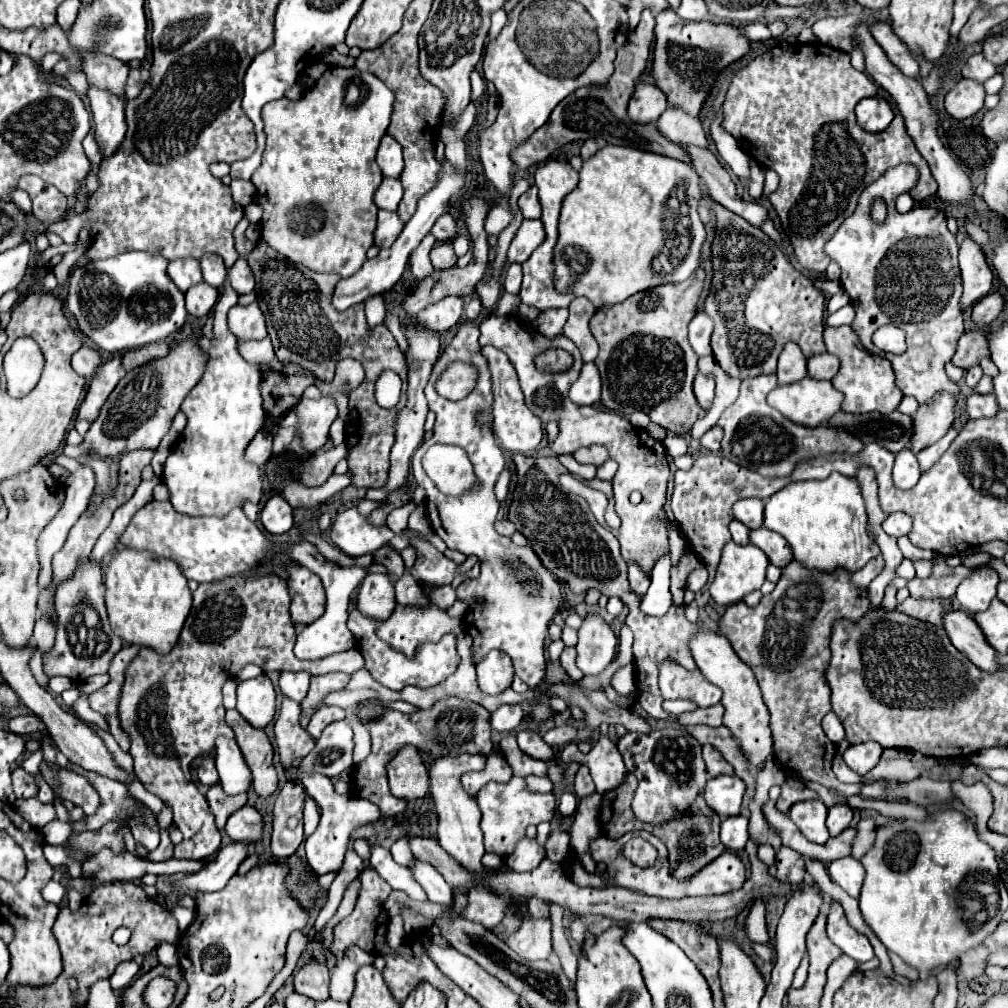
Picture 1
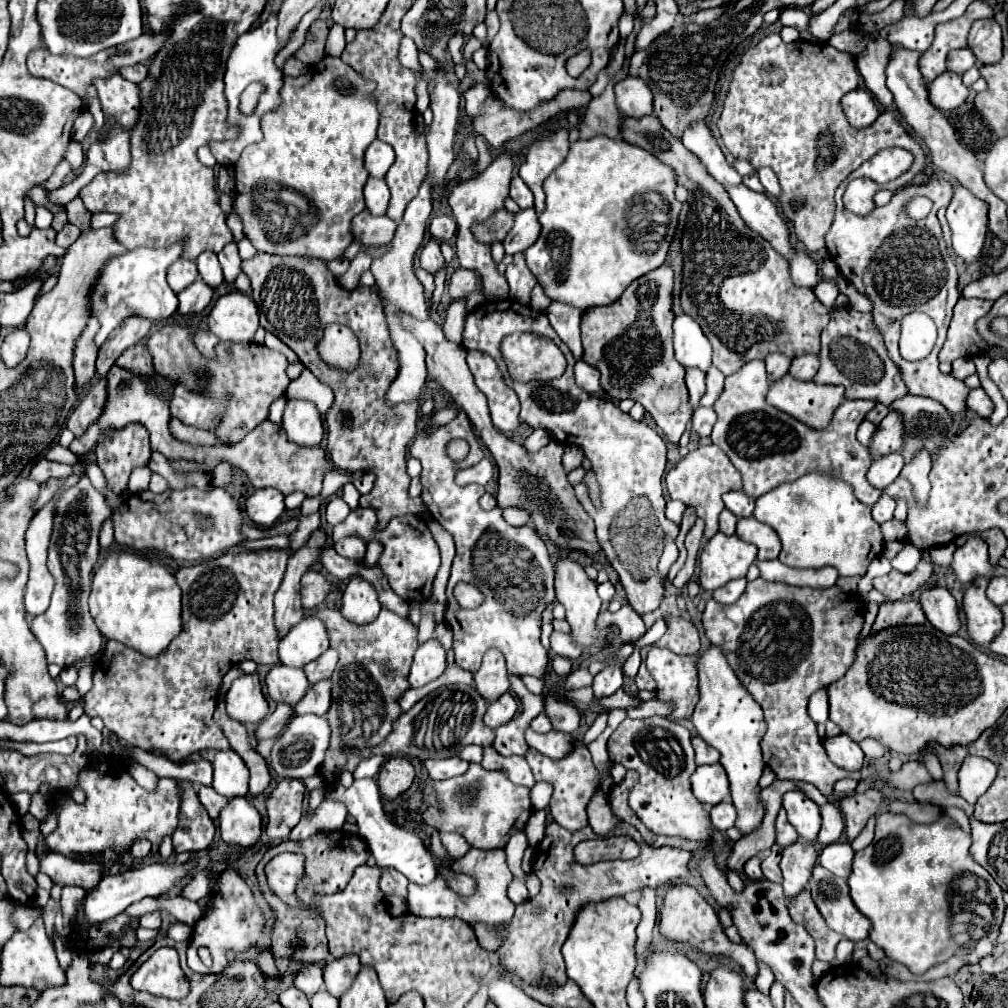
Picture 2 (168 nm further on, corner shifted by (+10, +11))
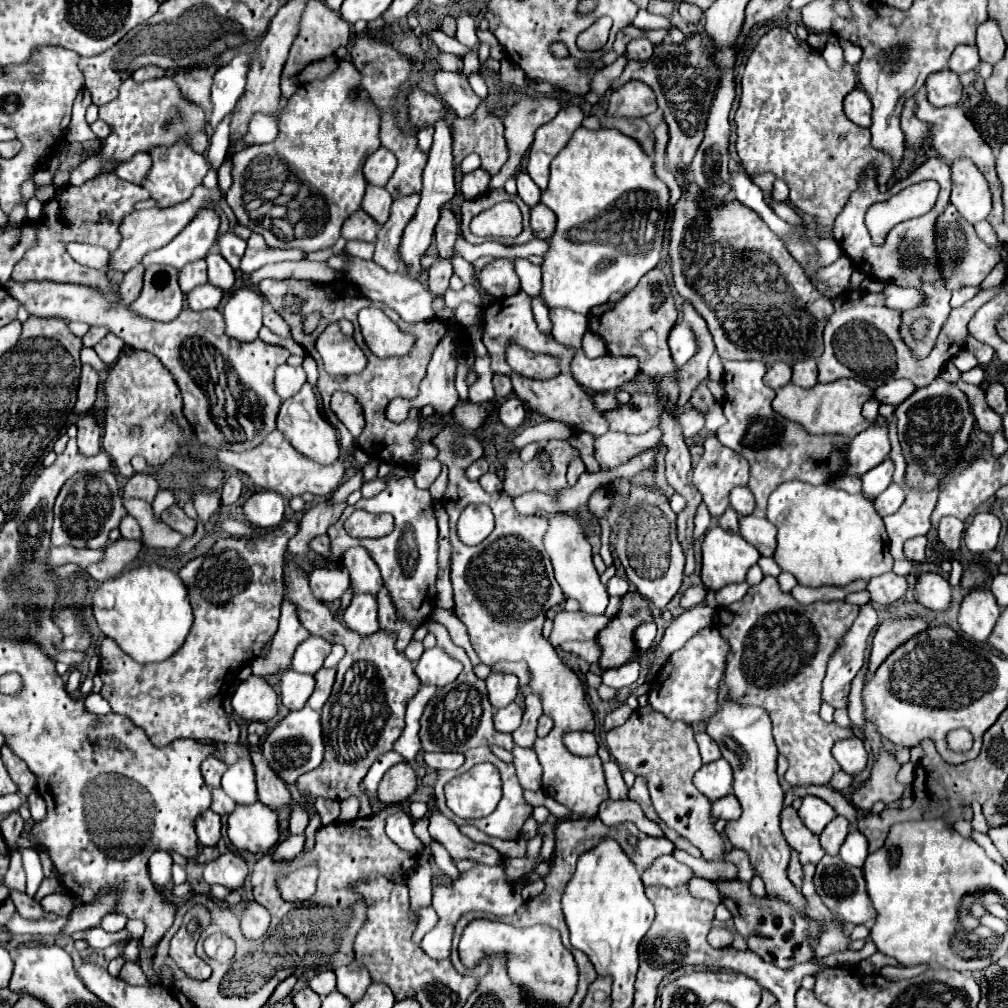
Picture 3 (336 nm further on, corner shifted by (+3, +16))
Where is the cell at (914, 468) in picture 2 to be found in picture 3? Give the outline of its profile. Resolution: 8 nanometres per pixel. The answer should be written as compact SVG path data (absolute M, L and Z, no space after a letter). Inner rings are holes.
M908 490L906 500L898 508L898 512L884 518L888 536L890 536L890 552L892 552L894 560L908 560L902 554L902 544L908 538L914 538L918 534L928 534L930 514L936 506L936 500L938 500L938 490L934 490L934 492Z

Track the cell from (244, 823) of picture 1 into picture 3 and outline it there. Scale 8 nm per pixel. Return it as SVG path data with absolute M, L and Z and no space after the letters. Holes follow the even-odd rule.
M260 802L252 806L238 806L228 818L228 838L238 852L272 852L280 838L276 810L270 810Z

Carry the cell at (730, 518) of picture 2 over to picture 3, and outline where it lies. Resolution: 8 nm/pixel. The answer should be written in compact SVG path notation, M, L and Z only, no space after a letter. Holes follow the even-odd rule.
M728 508L728 510L718 518L718 526L724 528L724 530L728 530L728 532L738 532L738 514L736 514L732 508Z

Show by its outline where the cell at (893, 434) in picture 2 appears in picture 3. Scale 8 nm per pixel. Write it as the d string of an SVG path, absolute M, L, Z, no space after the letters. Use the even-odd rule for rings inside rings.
M870 426L860 432L850 444L846 452L848 470L844 474L862 476L864 472L872 470L890 454L890 440L888 440L888 426Z

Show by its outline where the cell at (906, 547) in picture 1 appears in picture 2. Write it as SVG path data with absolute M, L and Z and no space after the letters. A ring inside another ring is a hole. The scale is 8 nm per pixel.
M809 473L793 483L783 483L765 495L757 499L755 507L755 519L761 523L771 525L779 539L781 539L781 553L779 561L785 563L787 567L825 567L833 565L837 567L841 577L847 575L865 575L867 565L883 551L883 533L881 527L873 521L871 509L861 505L849 483L841 481L839 477L833 477L831 473Z

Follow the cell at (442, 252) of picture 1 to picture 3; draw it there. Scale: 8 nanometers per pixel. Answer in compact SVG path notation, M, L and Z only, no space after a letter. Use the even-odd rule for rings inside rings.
M440 258L430 270L428 270L428 288L430 288L430 292L432 294L436 294L436 296L444 296L444 292L448 290L448 280L450 280L450 276L454 274L454 270L452 270L452 264L450 264L450 260L446 258Z

